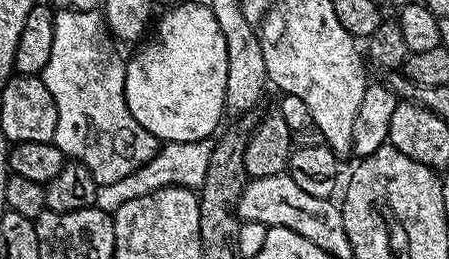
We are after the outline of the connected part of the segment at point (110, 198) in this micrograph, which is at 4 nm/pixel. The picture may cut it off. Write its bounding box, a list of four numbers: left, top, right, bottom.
[95,138,212,215]

